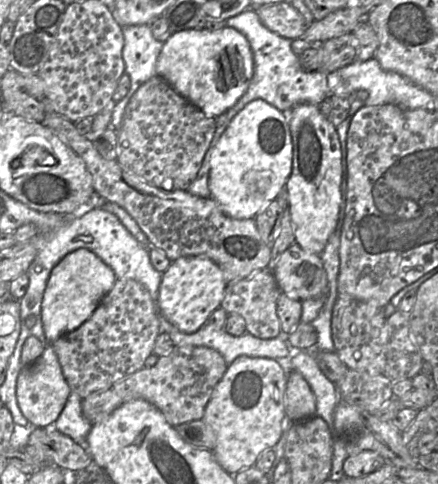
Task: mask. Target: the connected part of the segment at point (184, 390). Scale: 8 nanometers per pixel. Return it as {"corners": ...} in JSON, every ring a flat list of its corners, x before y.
{"corners":[[175,346,172,351,159,357,152,367,143,367,137,372,116,382,104,391,93,392,82,399,82,413,91,423,99,423,125,402,143,399,158,408,173,427,203,417,217,383,228,365,216,350,204,346]]}

